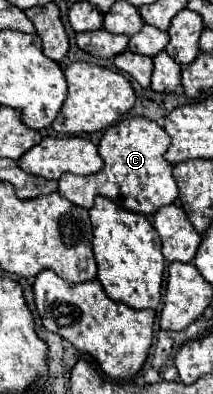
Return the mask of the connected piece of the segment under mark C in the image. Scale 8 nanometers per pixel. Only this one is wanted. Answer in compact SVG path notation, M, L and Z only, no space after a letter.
M123 118L105 130L99 142L99 156L103 158L103 168L91 176L63 174L59 178L59 194L69 202L91 208L95 196L105 196L129 212L155 214L157 208L175 202L177 182L173 178L173 166L163 158L171 144L169 134L157 126L157 122L147 118Z

